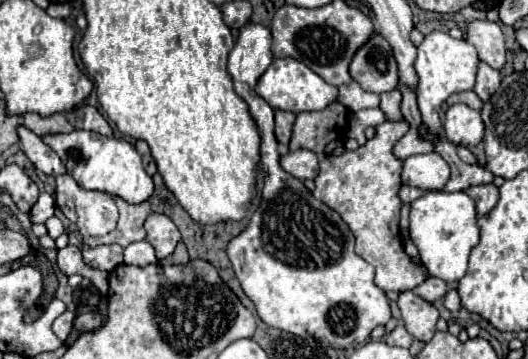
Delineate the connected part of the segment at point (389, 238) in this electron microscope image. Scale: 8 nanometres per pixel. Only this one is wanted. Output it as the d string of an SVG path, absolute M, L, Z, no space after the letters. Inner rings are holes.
M385 120L375 128L375 136L369 138L363 146L359 146L355 152L345 152L341 156L319 156L319 174L315 178L315 190L313 196L333 208L335 212L341 214L341 218L347 222L355 236L355 252L365 258L369 264L375 266L375 284L381 290L395 290L395 292L405 292L413 290L415 286L423 284L429 276L427 268L423 264L417 264L407 256L401 240L399 240L399 210L401 210L401 198L399 198L399 188L401 188L401 160L393 154L393 146L401 136L409 132L409 122L407 120Z

